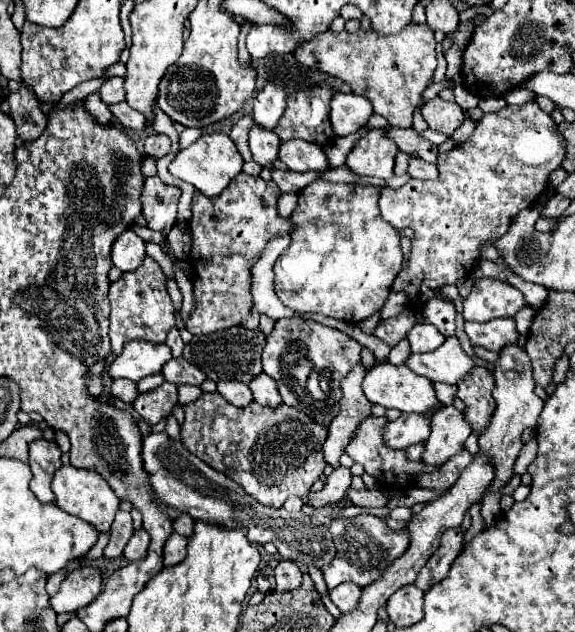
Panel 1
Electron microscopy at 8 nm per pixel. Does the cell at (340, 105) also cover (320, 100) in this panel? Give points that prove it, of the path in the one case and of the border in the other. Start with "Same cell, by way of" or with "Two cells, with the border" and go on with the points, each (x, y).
Two cells, with the border (335, 92), (335, 95), (332, 97), (332, 100), (330, 101), (329, 112), (330, 123), (332, 124), (332, 129), (335, 133), (335, 136)

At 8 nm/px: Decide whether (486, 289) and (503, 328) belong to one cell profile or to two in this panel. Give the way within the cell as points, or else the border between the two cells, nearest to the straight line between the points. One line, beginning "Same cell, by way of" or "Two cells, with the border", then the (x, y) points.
Two cells, with the border (466, 321), (476, 323), (487, 323), (492, 319), (508, 317), (514, 318)

